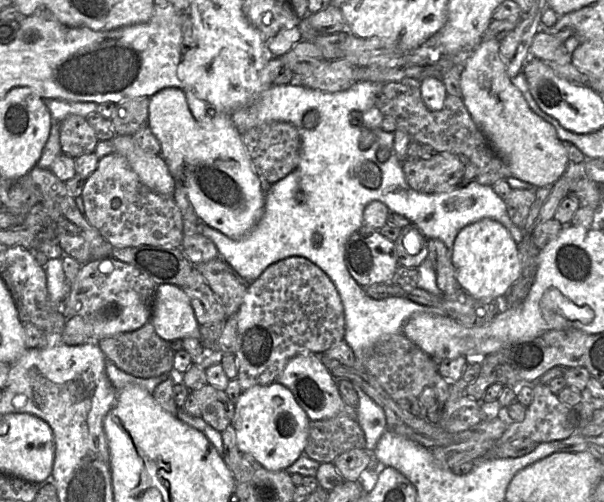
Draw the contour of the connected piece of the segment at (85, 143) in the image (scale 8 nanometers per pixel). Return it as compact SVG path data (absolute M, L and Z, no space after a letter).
M70 115L59 124L62 154L76 159L84 154L94 153L99 142L87 119Z

